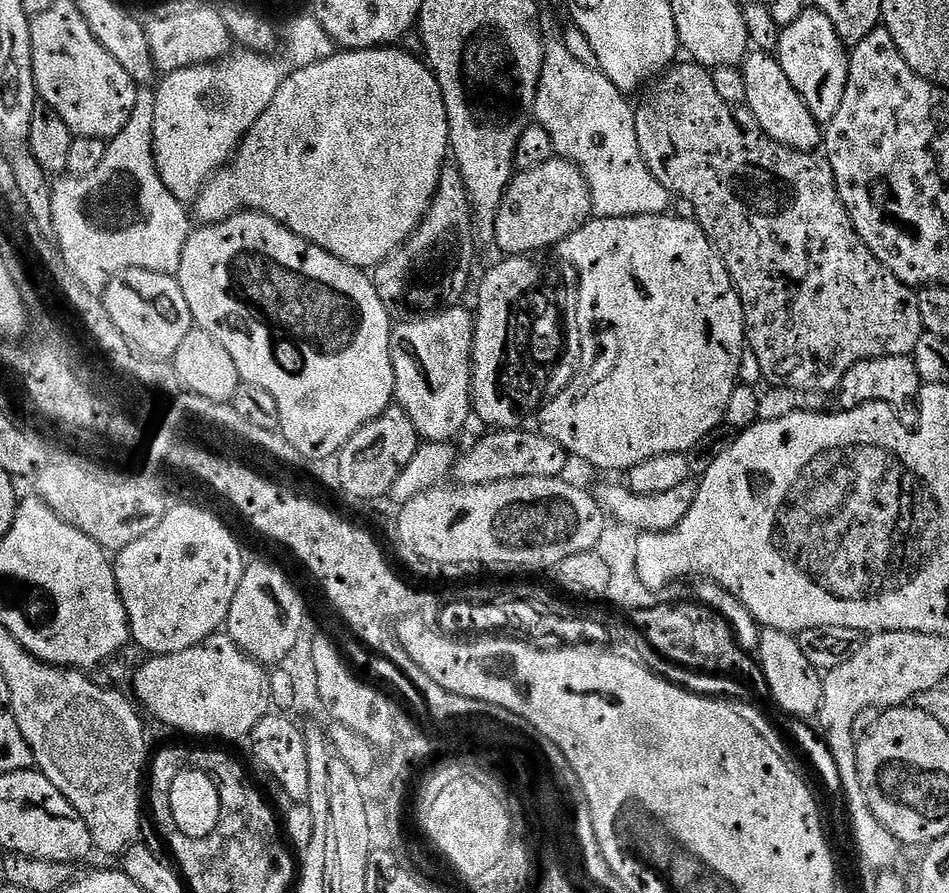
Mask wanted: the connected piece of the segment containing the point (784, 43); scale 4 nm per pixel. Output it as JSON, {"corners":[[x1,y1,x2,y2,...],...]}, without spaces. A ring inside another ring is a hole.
{"corners":[[812,6,801,12,796,20,783,25,780,34,778,59,782,70,786,70,786,78,802,94,802,102,821,122,832,120,842,104,842,94,846,92,848,81,848,58,850,52,838,38,830,18,822,14,820,9]]}

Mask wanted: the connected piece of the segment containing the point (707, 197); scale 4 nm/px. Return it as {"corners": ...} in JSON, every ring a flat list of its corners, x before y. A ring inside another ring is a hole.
{"corners":[[695,62,671,65,659,78,647,85,644,97,640,105,635,105,636,133,638,134,638,150,642,150,642,158,662,182,662,186,669,193,684,196,686,203,692,207,691,215,694,217,700,229,705,232,716,248,717,254,722,258,726,270,732,279,732,285,736,287,736,293,740,295,742,310,744,311,744,339,750,356,756,359,762,375,768,379,767,383,773,388,793,388,794,390,818,390,819,392,835,393,840,386,840,379,850,369,863,360,873,360,879,356,906,356,911,357,912,350,918,338,924,332,924,323,918,314,916,292,887,268,870,249,862,242,862,238,854,230,852,219,848,217,846,206,836,189,834,172,830,170,830,162,827,156,819,151,803,152,794,150,790,146,782,146,774,142,758,126,754,114,746,106,728,104,719,96,714,86,714,78,709,69]]}

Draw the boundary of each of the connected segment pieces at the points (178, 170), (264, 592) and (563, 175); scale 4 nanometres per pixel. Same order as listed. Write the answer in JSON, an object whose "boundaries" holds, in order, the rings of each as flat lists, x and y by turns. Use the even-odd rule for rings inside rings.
{"boundaries":[[[228,55,211,64,194,64,167,73,159,81,155,94,154,142,152,143,155,150,155,164,160,177,166,180,167,188,185,204,195,201,208,180,231,161,245,133,252,128,254,122,274,100,274,94,262,88,260,68,262,68,262,59,259,62,233,60]],[[264,560,249,563,230,602,226,635,252,659,272,666,290,650,305,627,304,600,299,590,288,581,287,574,278,565,267,564]],[[563,158,547,160,542,166,531,168,525,172,513,175,508,189,496,211,495,247,500,247,501,253,508,256,528,256,532,252,540,252,543,248,555,249,570,234,574,234,582,225,588,223,593,215,592,199,586,178,576,165]]]}

